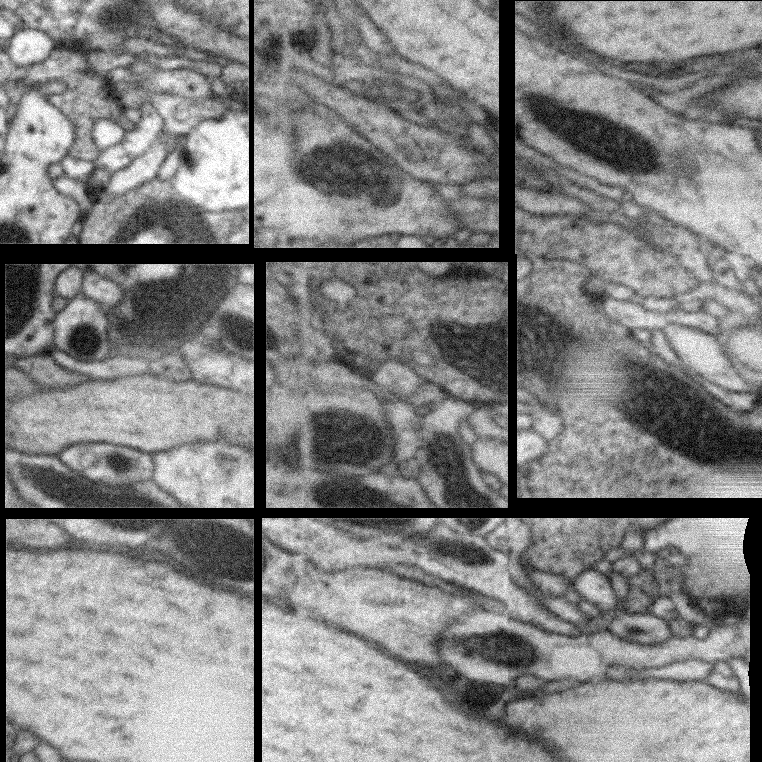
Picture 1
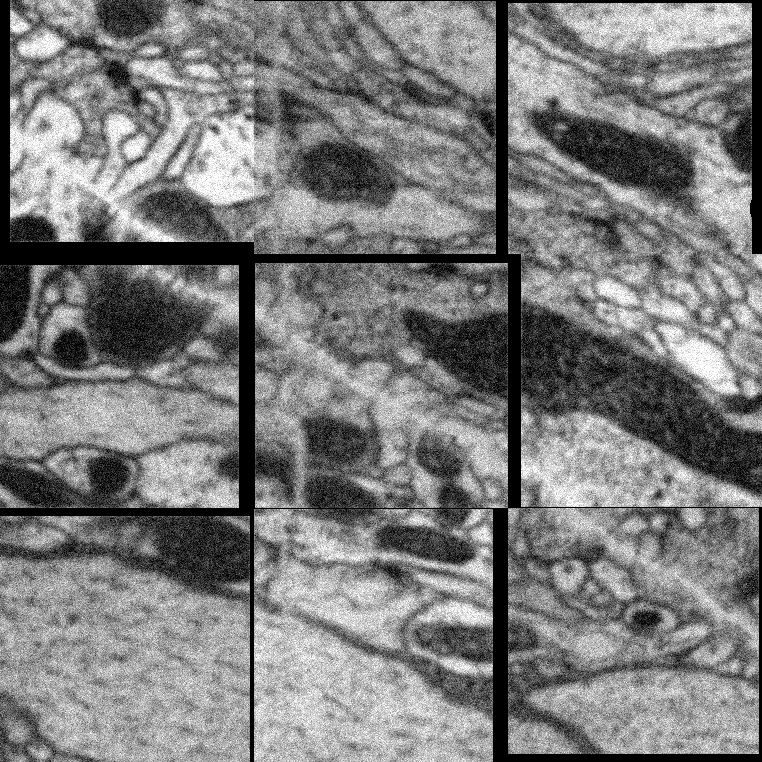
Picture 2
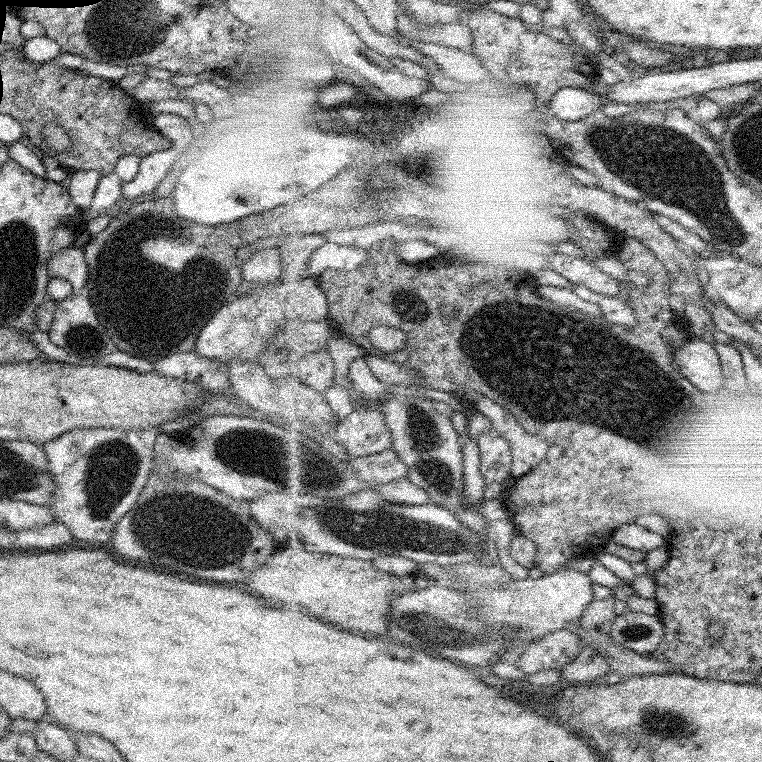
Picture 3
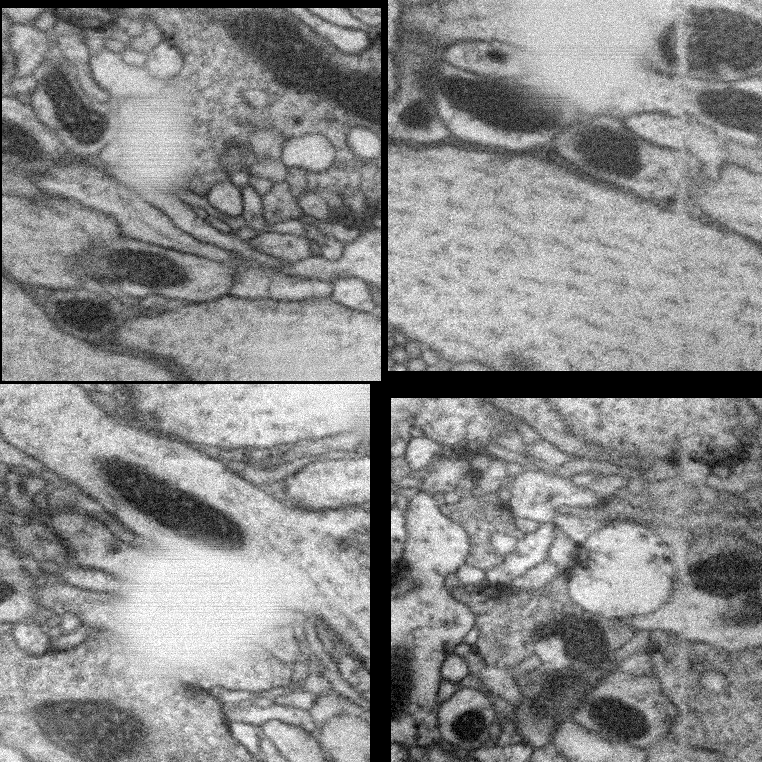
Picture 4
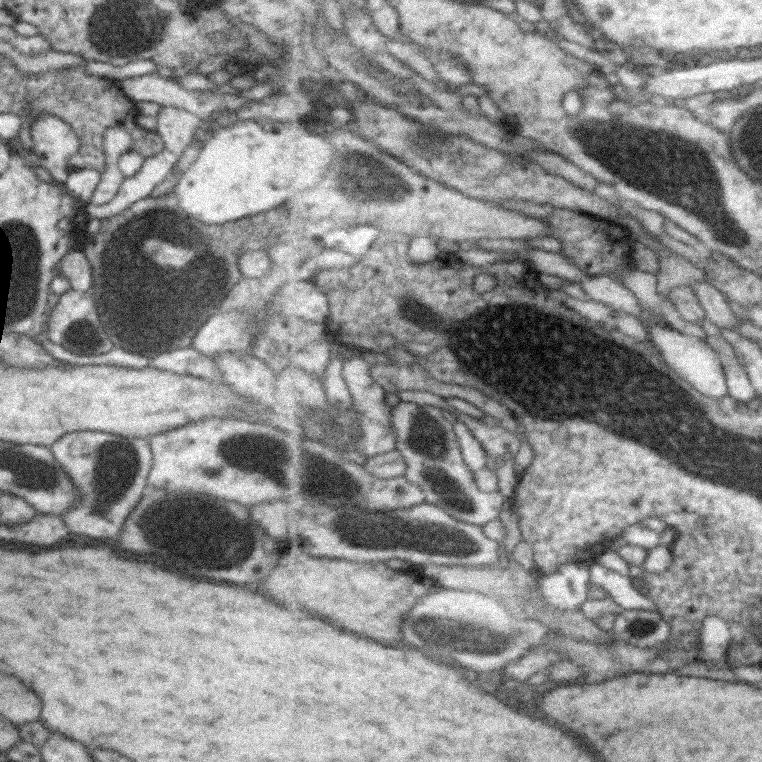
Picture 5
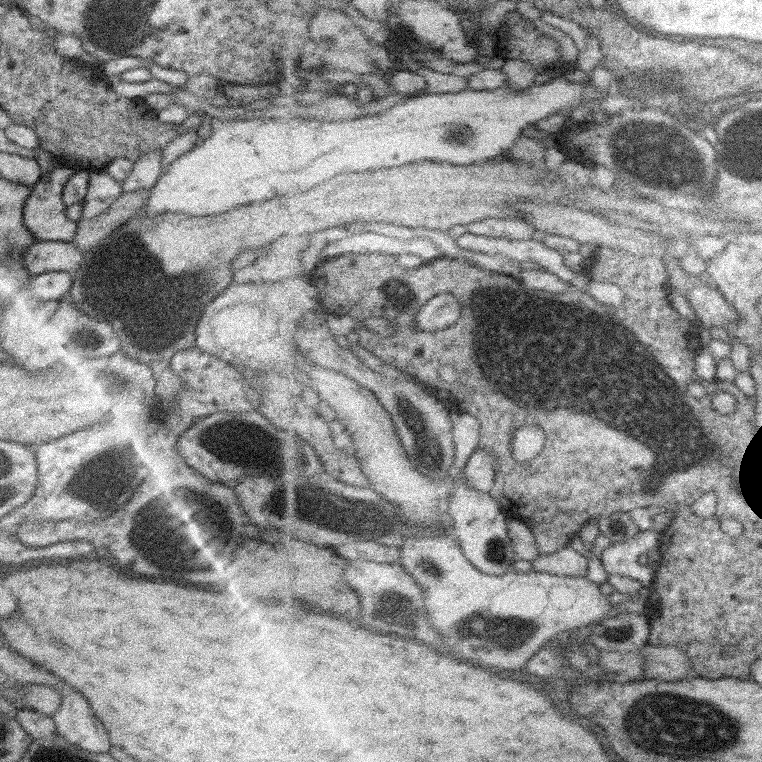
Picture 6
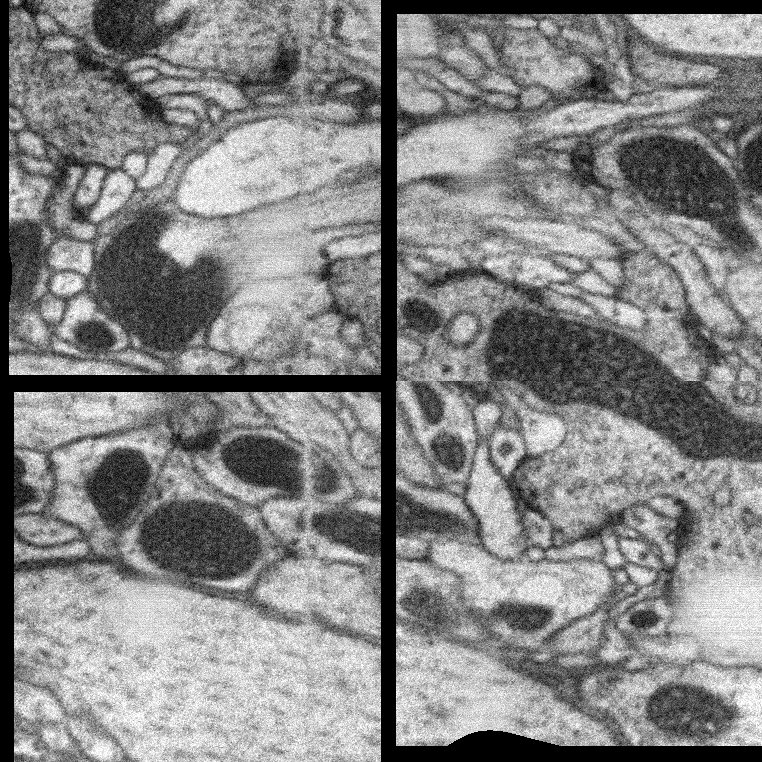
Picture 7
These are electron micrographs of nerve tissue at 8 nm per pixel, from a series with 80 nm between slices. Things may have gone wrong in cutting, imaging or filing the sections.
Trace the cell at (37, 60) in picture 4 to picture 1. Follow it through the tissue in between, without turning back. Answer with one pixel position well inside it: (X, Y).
(403, 417)

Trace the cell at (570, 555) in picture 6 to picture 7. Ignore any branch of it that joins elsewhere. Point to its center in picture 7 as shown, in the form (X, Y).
(592, 548)

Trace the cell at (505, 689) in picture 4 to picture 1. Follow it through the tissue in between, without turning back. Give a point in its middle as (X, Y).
(104, 293)

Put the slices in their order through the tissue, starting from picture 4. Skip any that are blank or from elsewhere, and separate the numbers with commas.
4, 1, 2, 5, 3, 7, 6

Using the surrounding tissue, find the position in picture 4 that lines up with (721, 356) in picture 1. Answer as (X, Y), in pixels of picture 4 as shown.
(321, 750)

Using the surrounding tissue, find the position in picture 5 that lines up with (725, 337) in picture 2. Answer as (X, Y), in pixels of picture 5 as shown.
(718, 342)

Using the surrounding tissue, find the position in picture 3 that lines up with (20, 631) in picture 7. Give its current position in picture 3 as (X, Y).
(7, 621)

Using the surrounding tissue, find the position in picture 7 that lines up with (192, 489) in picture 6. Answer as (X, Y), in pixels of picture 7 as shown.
(211, 504)

